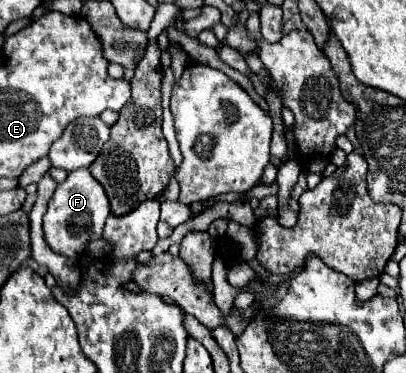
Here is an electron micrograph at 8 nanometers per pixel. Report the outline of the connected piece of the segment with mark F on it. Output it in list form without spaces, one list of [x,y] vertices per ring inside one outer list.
[[[77,168],[65,178],[65,182],[57,186],[57,190],[49,200],[47,212],[43,216],[45,242],[55,254],[61,254],[67,258],[81,258],[89,242],[99,240],[103,236],[103,226],[109,214],[111,214],[109,200],[101,184],[93,180],[89,168]]]

